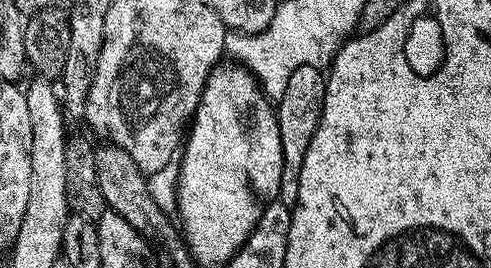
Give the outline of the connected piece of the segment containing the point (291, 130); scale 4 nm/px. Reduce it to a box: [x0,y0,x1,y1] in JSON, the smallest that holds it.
[275,66,327,207]

